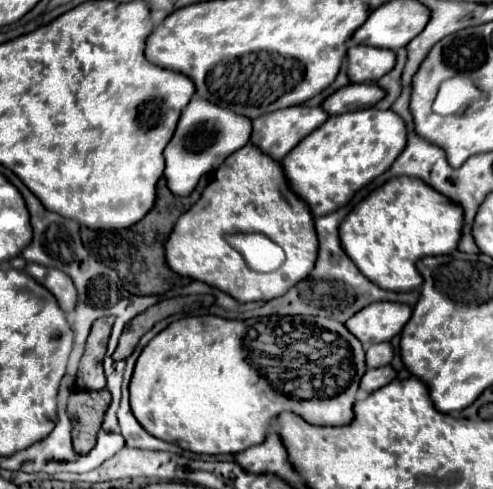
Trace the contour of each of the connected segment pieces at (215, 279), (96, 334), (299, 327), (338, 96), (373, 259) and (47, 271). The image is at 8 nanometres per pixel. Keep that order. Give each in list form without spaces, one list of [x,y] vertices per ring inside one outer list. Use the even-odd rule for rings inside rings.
[[[246,144],[246,148],[240,148],[224,160],[224,164],[216,170],[214,180],[204,188],[200,200],[180,214],[168,240],[164,242],[164,250],[166,264],[176,274],[214,286],[238,302],[266,302],[282,296],[310,274],[318,254],[318,240],[314,218],[308,206],[288,188],[280,164],[270,160],[270,156],[262,154],[252,144]],[[232,232],[266,234],[282,246],[286,262],[268,274],[250,270],[242,256],[224,240],[224,234]]]
[[[112,316],[100,318],[92,324],[92,332],[88,336],[84,356],[80,358],[80,364],[78,364],[78,372],[76,372],[76,380],[74,380],[76,388],[80,388],[80,390],[102,390],[106,386],[106,378],[104,378],[104,370],[102,370],[102,358],[106,354],[106,344],[110,338],[112,324],[114,324]]]
[[[180,318],[156,334],[138,356],[130,380],[130,408],[140,426],[164,442],[176,444],[196,454],[236,454],[254,444],[260,444],[270,420],[280,412],[294,412],[312,426],[350,424],[354,416],[354,396],[364,372],[364,346],[346,330],[344,324],[330,318]]]
[[[348,84],[322,102],[326,114],[344,114],[374,106],[384,96],[384,90],[376,84]]]
[[[402,176],[388,180],[382,188],[374,190],[354,206],[354,210],[340,224],[340,244],[342,250],[350,256],[350,260],[356,264],[356,268],[378,288],[392,292],[408,292],[416,290],[422,284],[422,276],[416,270],[416,262],[422,256],[438,256],[456,250],[462,224],[464,218],[462,208],[458,204],[452,204],[452,200],[424,184],[420,178]]]
[[[26,264],[24,270],[30,276],[34,276],[34,280],[38,280],[42,286],[50,288],[50,292],[54,294],[54,298],[58,300],[58,304],[64,312],[72,312],[72,308],[76,304],[76,288],[64,272],[60,272],[56,268],[44,268],[40,264]]]

